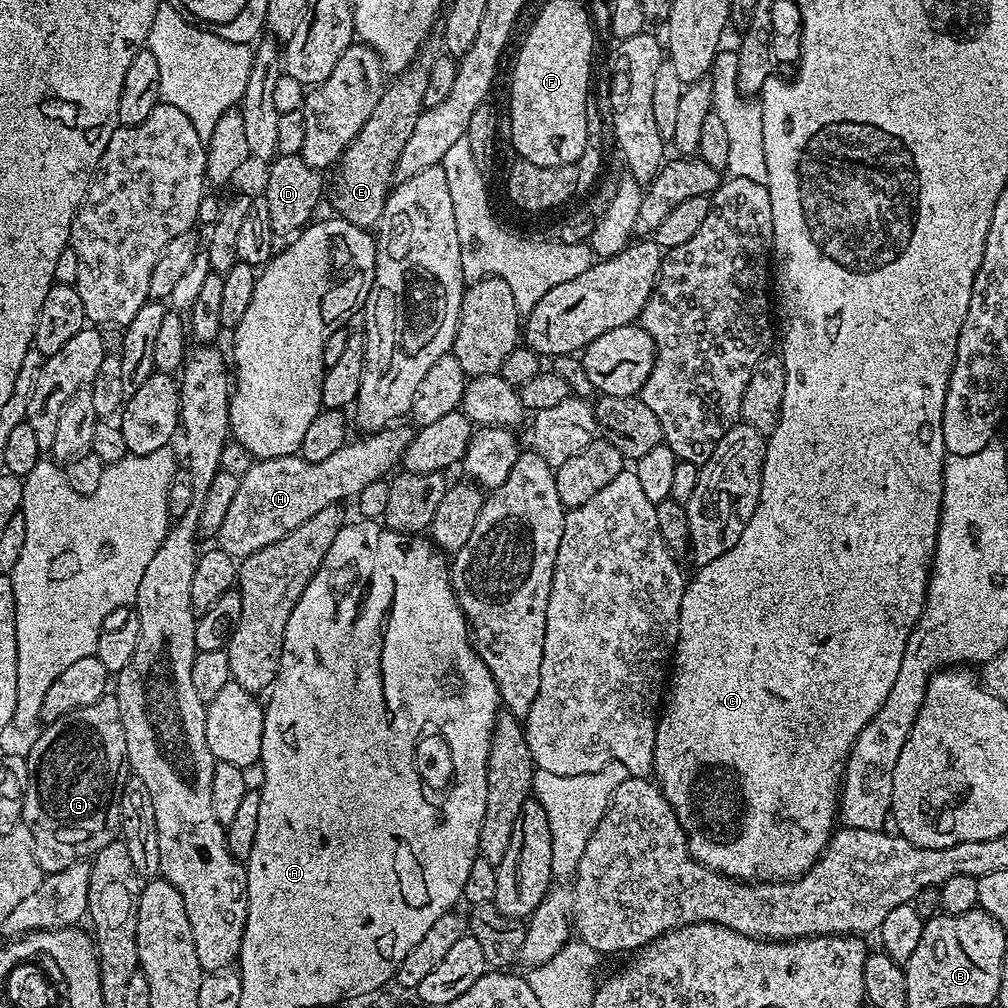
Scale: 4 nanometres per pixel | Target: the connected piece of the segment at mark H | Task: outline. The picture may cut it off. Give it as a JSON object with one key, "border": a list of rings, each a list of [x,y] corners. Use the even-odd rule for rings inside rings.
{"border":[[[393,422],[379,432],[360,438],[364,440],[353,439],[351,442],[346,442],[342,450],[334,450],[334,454],[330,454],[330,458],[322,458],[322,462],[310,462],[299,454],[252,462],[252,465],[242,472],[238,494],[234,494],[230,510],[226,510],[226,518],[218,533],[218,546],[237,558],[252,555],[262,547],[276,542],[288,532],[294,531],[296,527],[302,526],[308,519],[319,517],[323,508],[328,508],[339,500],[348,500],[351,496],[352,499],[359,497],[360,491],[370,486],[370,482],[385,479],[403,461],[404,451],[406,446],[410,446],[414,431],[411,423],[408,423],[409,425],[404,423],[408,422]]]}

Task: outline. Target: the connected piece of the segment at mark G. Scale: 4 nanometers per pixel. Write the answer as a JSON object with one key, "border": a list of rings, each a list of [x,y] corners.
{"border":[[[106,694],[102,698],[98,698],[98,702],[94,702],[90,706],[82,706],[78,710],[58,718],[53,724],[47,725],[43,730],[45,732],[33,742],[32,749],[26,752],[28,769],[30,770],[30,782],[26,786],[26,802],[24,803],[22,823],[30,830],[30,834],[34,834],[34,858],[38,858],[38,866],[47,874],[65,870],[66,866],[70,866],[71,863],[91,857],[99,848],[106,846],[114,838],[112,827],[117,827],[118,813],[121,811],[118,799],[118,781],[121,779],[120,767],[125,767],[128,751],[126,750],[126,730],[122,726],[122,714],[115,695],[112,694]]]}

